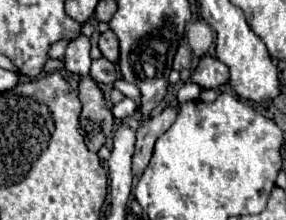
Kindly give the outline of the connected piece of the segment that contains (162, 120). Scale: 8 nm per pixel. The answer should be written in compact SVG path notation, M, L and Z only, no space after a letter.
M164 108L158 116L144 120L142 126L136 130L136 146L134 146L134 158L132 158L134 176L142 174L142 170L148 166L156 140L174 124L174 120L176 120L176 110Z

